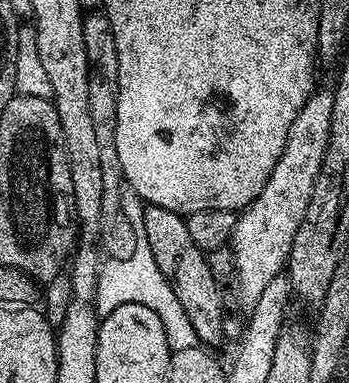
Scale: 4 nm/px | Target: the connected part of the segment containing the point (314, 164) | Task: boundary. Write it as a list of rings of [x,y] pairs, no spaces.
[[[318,88],[310,95],[307,103],[303,103],[303,111],[295,115],[295,123],[291,123],[283,155],[279,155],[271,179],[267,179],[257,198],[240,210],[231,248],[237,268],[235,282],[245,307],[252,307],[267,283],[286,268],[295,231],[299,231],[299,223],[307,215],[307,203],[311,203],[311,191],[315,191],[315,179],[327,151],[332,106],[333,95],[328,88]]]

